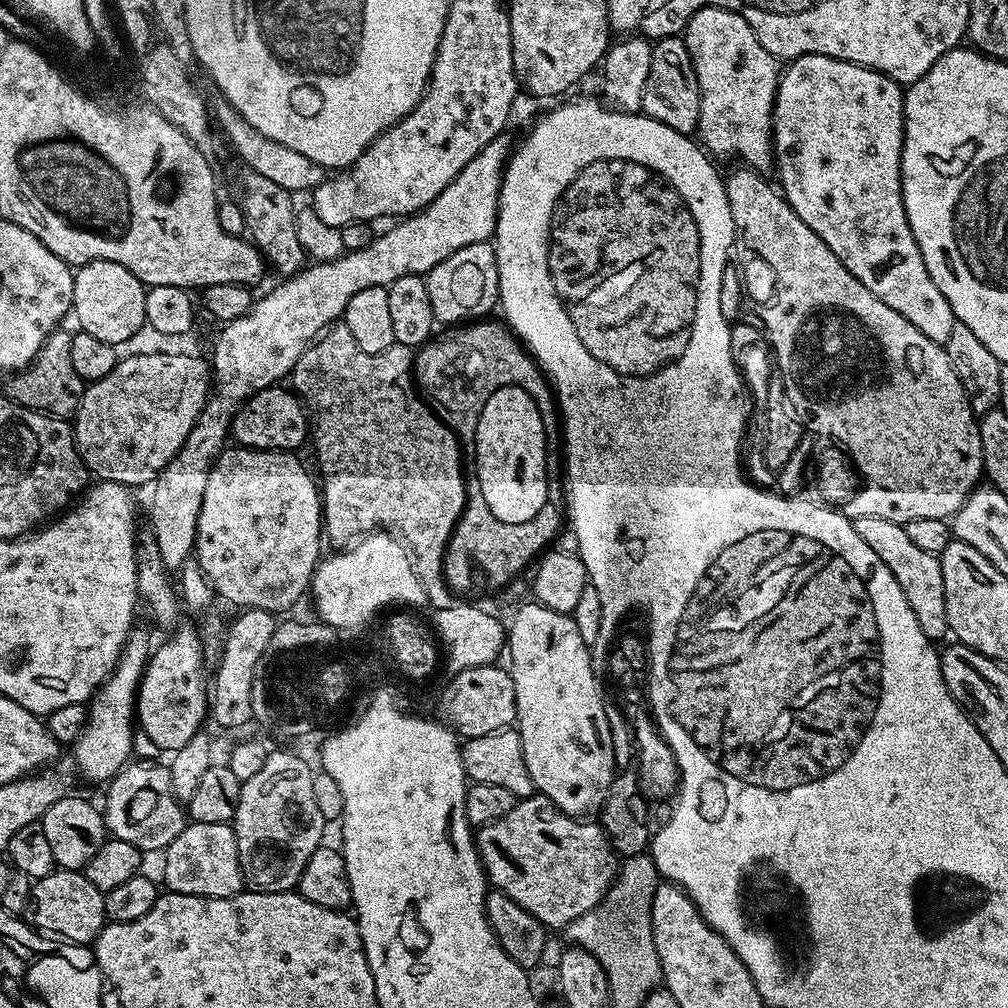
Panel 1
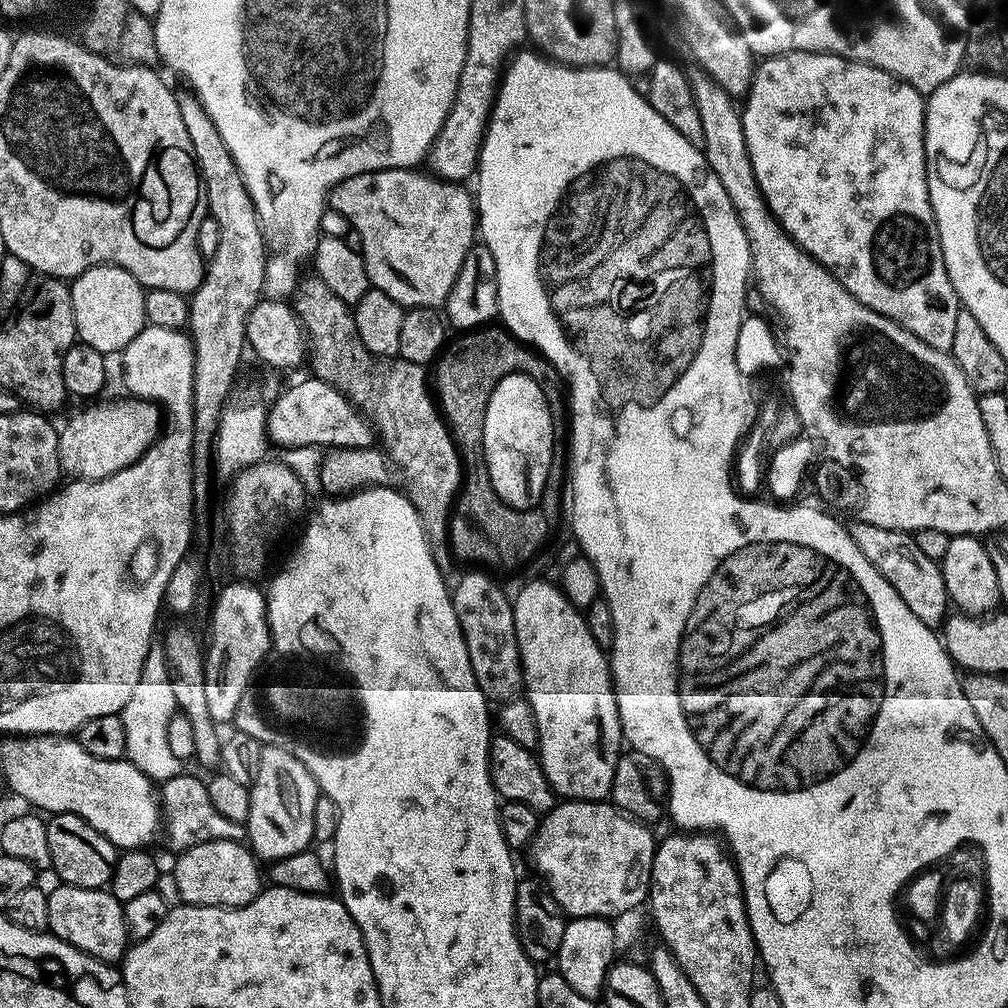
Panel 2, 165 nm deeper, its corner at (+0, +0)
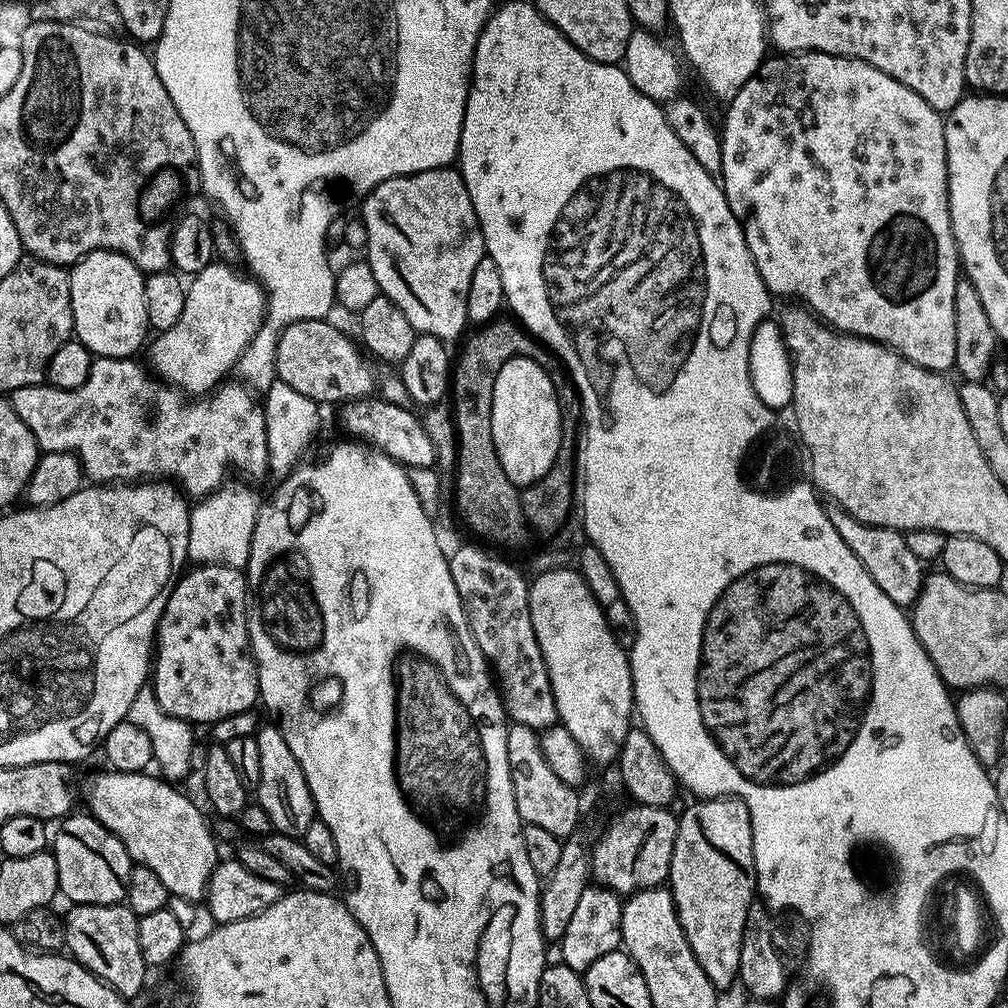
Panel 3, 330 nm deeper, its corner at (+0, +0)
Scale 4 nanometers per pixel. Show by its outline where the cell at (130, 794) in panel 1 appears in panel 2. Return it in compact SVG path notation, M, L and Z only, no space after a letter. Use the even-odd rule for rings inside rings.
M181 774L163 781L159 785L158 795L162 809L162 828L168 831L168 844L173 848L173 853L179 854L190 846L198 846L202 842L211 840L238 840L243 841L246 836L245 825L230 822L210 802L208 785L196 776Z

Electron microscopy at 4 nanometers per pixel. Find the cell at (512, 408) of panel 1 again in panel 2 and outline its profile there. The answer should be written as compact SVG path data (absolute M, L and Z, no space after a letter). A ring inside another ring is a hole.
M521 372L503 376L490 394L484 419L484 464L502 502L512 508L539 505L550 474L557 435L548 399L536 377Z

